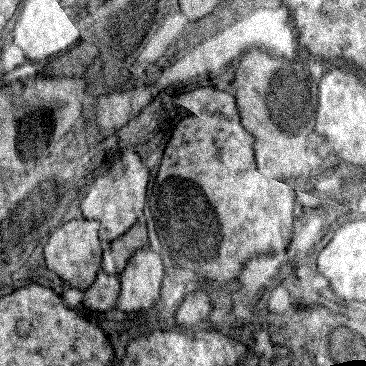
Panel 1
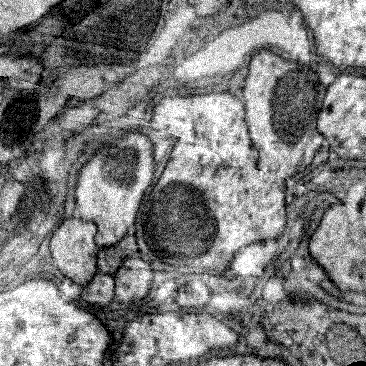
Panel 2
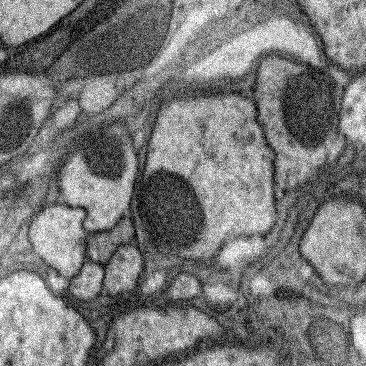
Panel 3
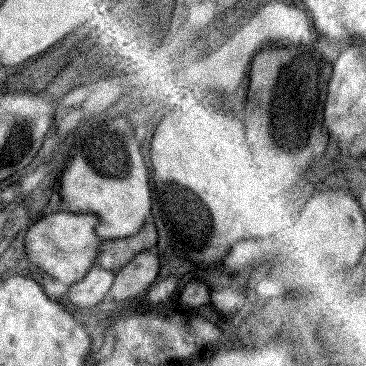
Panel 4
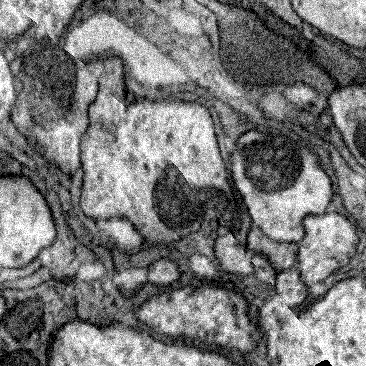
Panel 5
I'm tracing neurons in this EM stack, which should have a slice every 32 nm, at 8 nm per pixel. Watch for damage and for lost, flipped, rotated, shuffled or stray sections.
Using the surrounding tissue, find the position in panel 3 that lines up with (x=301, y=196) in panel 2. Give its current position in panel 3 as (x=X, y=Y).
(x=293, y=193)

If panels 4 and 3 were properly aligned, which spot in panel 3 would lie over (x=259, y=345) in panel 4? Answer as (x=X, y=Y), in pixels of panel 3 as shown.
(x=253, y=339)

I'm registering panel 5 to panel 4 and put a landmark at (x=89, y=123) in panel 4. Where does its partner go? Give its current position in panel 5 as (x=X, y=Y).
(x=286, y=131)

